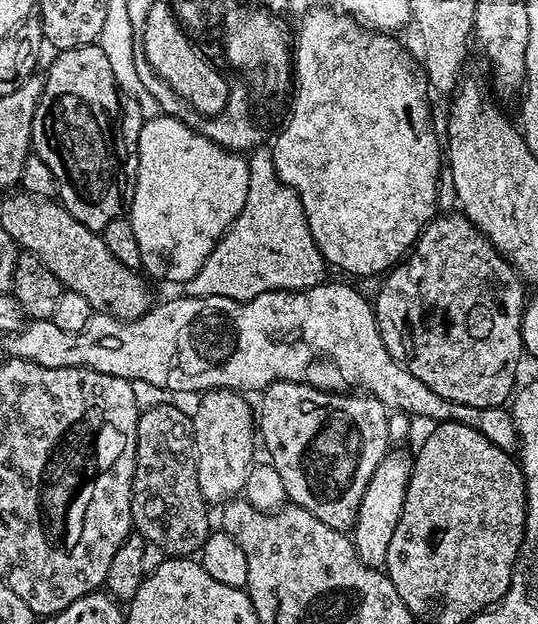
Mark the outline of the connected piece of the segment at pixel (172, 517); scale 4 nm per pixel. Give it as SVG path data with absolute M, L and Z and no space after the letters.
M163 404L143 411L136 429L136 467L132 477L132 524L135 533L162 548L165 556L196 556L206 544L209 503L198 488L196 445L192 439L192 420L176 406Z

